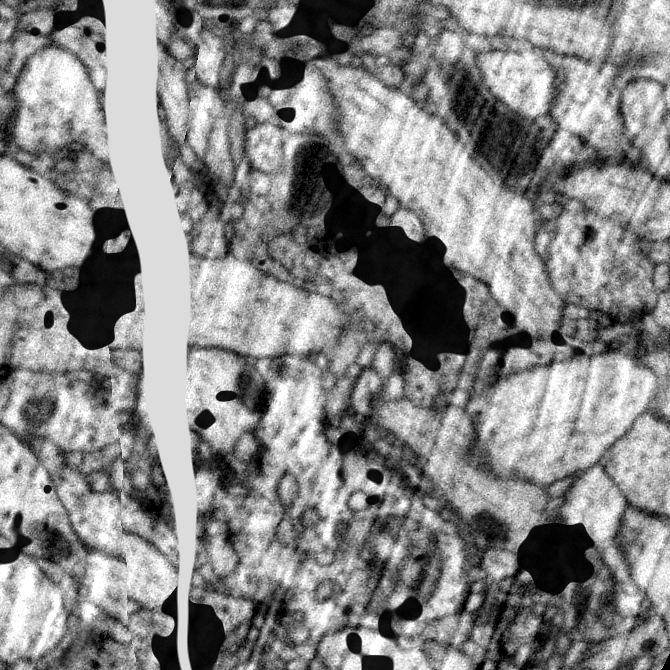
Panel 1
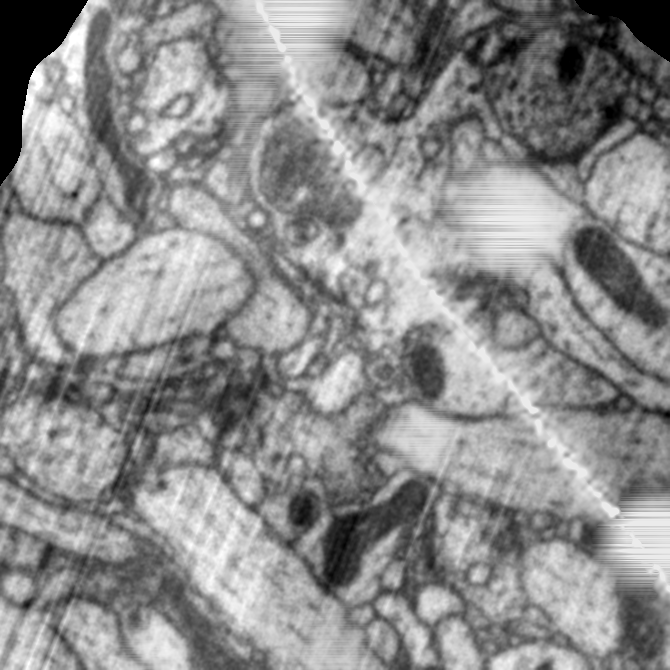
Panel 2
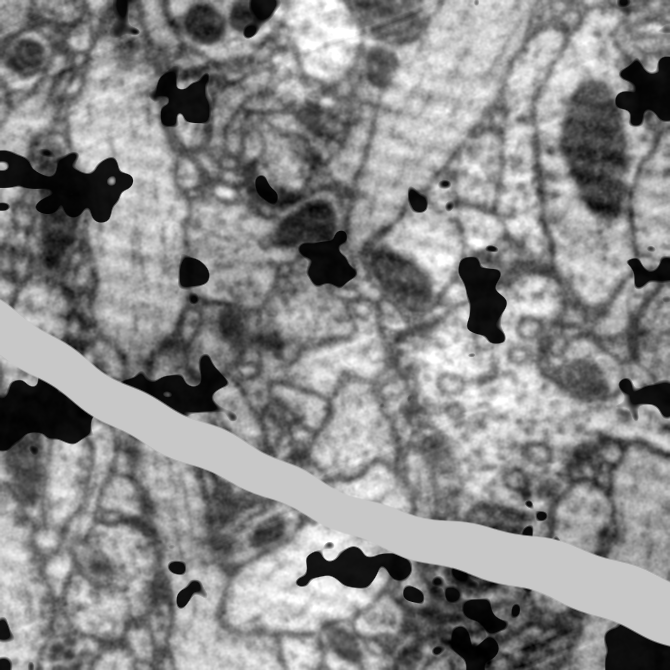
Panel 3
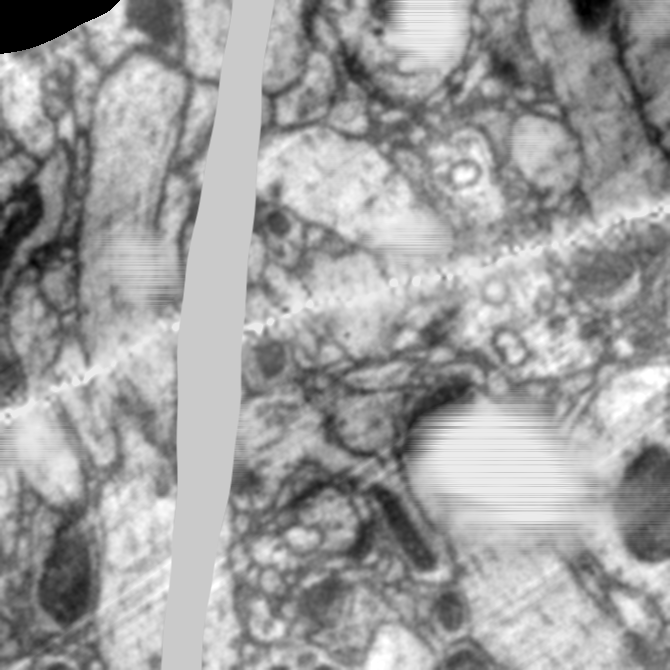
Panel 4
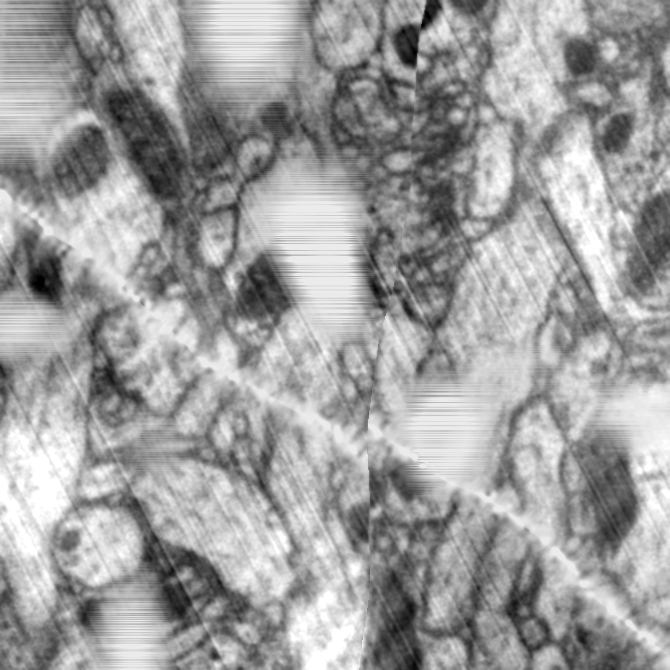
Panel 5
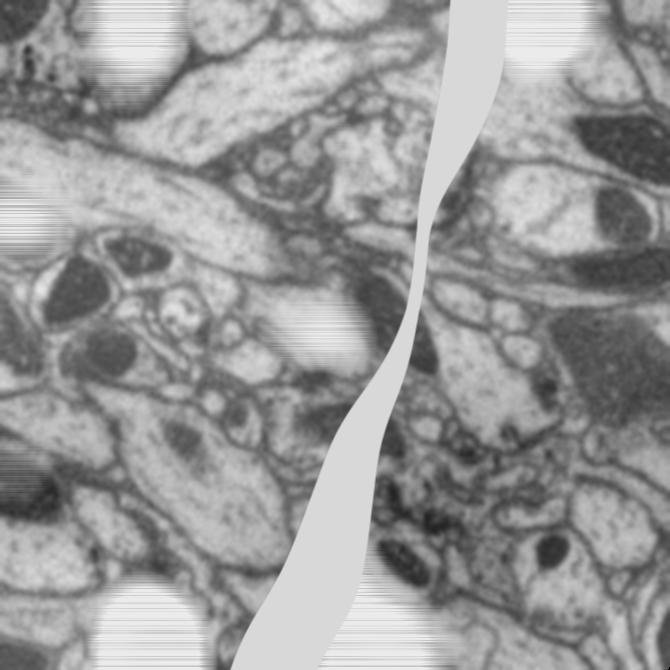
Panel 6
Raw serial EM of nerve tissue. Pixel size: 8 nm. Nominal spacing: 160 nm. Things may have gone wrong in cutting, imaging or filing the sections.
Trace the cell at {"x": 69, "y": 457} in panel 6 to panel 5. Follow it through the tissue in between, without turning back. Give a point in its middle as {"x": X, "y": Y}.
{"x": 536, "y": 451}

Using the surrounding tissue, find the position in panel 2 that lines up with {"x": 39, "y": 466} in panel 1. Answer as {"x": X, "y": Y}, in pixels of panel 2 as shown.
{"x": 587, "y": 315}

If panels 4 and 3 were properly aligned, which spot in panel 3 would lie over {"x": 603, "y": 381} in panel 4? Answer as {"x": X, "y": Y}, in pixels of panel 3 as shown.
{"x": 564, "y": 261}

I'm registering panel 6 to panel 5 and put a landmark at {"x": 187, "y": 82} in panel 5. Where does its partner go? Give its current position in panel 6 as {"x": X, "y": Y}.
{"x": 622, "y": 334}

